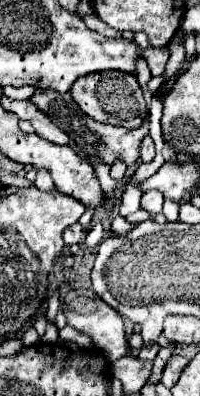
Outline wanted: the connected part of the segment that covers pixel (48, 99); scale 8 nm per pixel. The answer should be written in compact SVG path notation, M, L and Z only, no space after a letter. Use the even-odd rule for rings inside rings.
M35 90L35 94L31 96L31 102L41 110L45 112L59 128L63 128L77 146L81 148L89 148L91 154L95 156L101 156L105 164L113 164L115 158L123 158L127 162L127 166L133 166L137 156L139 156L139 144L143 140L145 134L149 134L149 120L145 118L145 122L135 128L135 130L129 130L129 128L119 128L119 126L113 126L113 124L101 124L101 122L95 122L93 118L89 118L85 112L81 112L81 108L73 102L71 94L69 92L55 92L55 90Z

